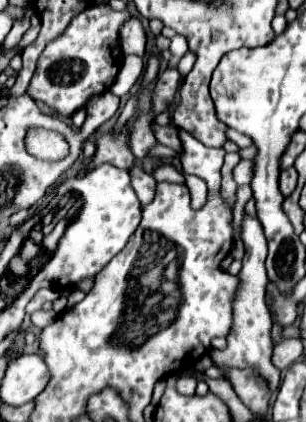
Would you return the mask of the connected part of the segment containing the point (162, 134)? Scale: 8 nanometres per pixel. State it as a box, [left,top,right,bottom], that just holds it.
[153,125,183,153]

